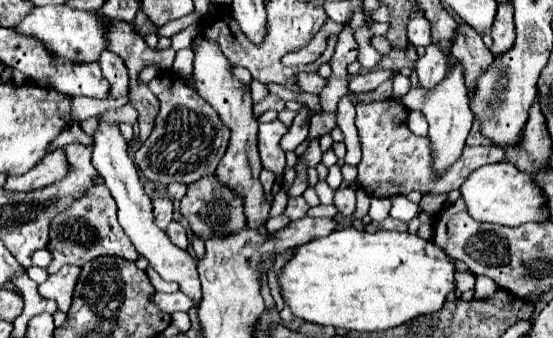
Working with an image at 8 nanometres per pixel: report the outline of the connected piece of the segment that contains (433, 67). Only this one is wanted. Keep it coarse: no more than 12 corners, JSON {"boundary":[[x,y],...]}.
{"boundary":[[434,44],[416,60],[418,82],[436,88],[446,76],[444,56]]}

